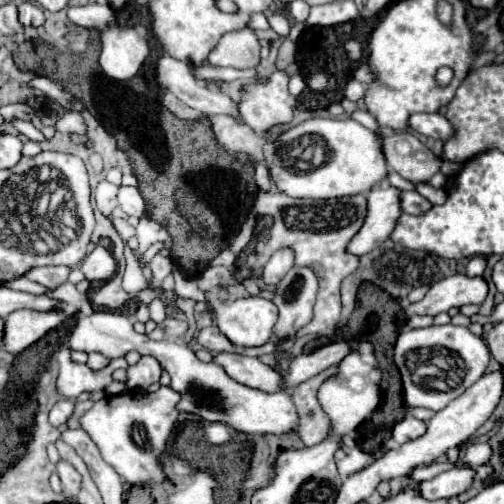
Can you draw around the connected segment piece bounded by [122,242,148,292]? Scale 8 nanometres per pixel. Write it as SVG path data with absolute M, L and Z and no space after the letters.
M125 242L124 256L126 261L126 272L124 272L124 282L122 282L122 288L126 292L140 292L144 288L148 288L148 282L136 262L136 256L133 250Z

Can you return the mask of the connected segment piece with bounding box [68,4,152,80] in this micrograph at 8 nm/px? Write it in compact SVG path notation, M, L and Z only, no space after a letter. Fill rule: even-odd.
M86 4L86 6L70 6L68 8L68 18L88 30L98 30L100 32L100 42L102 42L102 52L100 52L100 66L106 76L114 80L130 80L136 76L136 72L142 68L142 64L150 58L150 46L148 40L142 38L134 28L120 26L116 12L106 4Z

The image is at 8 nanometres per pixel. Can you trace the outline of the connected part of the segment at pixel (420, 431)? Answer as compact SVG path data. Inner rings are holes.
M406 416L404 420L400 420L396 426L394 426L394 432L392 432L392 438L398 442L398 444L404 444L404 442L410 442L410 440L416 440L420 436L426 434L426 424L422 420L416 420L412 416Z

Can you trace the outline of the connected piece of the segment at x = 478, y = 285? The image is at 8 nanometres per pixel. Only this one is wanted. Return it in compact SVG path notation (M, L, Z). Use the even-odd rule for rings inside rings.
M454 274L436 282L424 300L410 304L404 308L408 316L412 314L430 314L436 316L440 312L448 312L450 308L462 308L466 304L482 304L488 296L488 282L482 276L466 276Z

